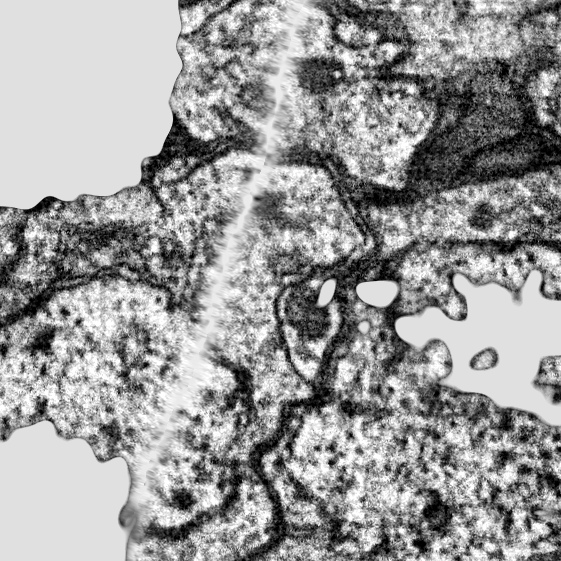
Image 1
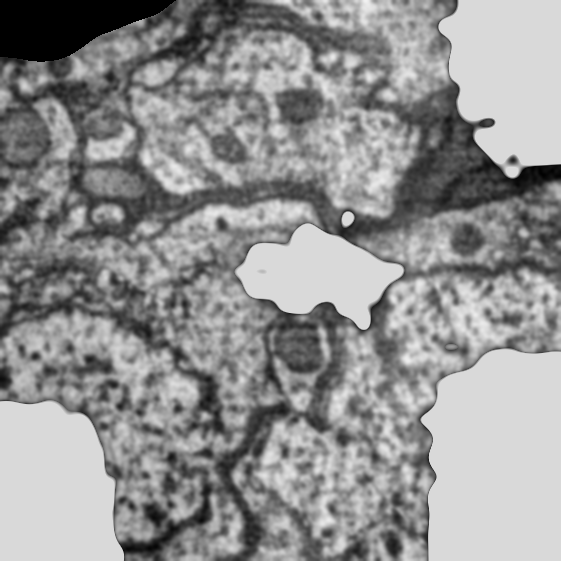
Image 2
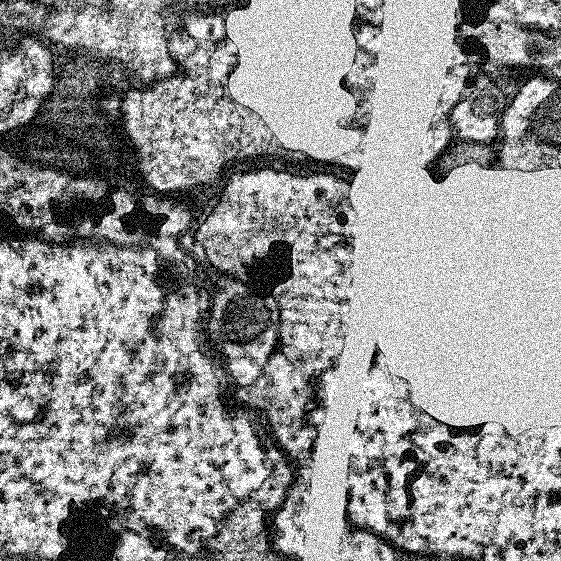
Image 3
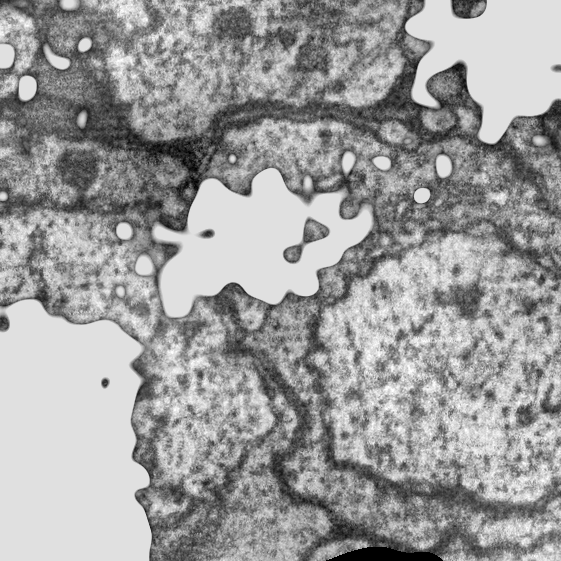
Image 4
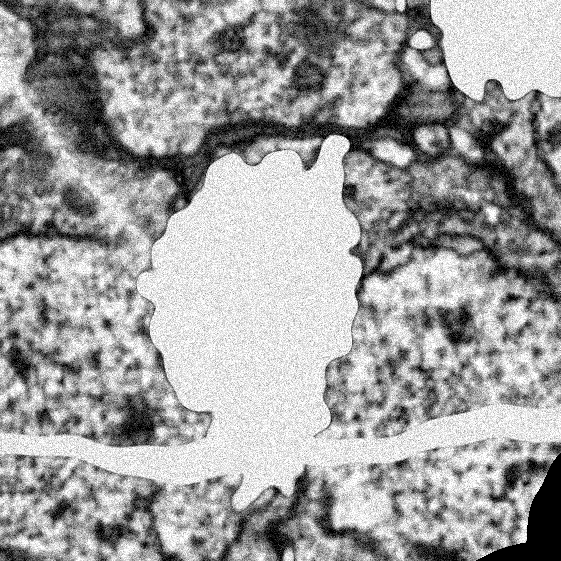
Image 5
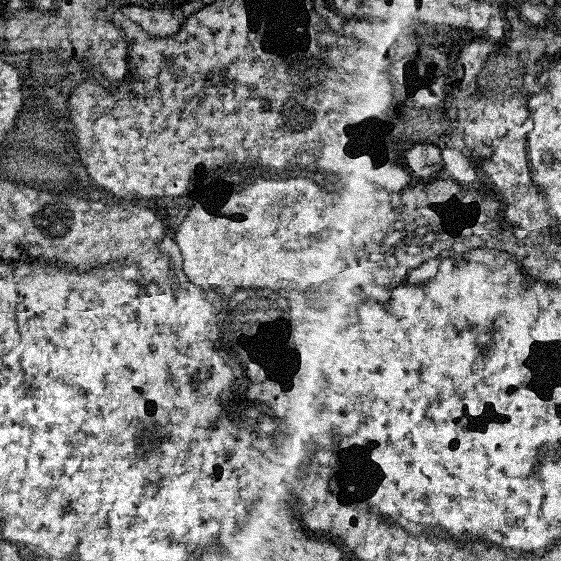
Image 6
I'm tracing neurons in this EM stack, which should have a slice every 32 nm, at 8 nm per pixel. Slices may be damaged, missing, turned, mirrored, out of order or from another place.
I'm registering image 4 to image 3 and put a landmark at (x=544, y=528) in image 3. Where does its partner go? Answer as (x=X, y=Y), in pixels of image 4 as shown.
(x=517, y=445)

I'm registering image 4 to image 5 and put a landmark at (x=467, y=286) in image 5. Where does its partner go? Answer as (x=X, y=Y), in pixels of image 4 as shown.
(x=478, y=264)

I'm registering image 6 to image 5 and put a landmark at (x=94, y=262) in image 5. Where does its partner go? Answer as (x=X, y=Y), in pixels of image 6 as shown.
(x=65, y=288)

